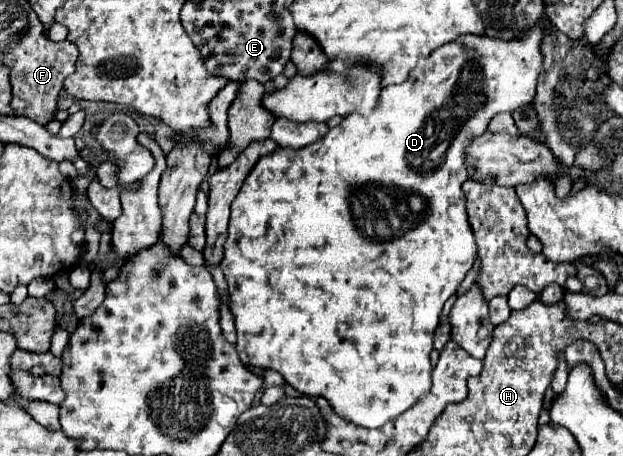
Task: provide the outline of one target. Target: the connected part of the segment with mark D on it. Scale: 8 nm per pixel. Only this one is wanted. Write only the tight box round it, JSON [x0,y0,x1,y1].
[220,19,548,429]

